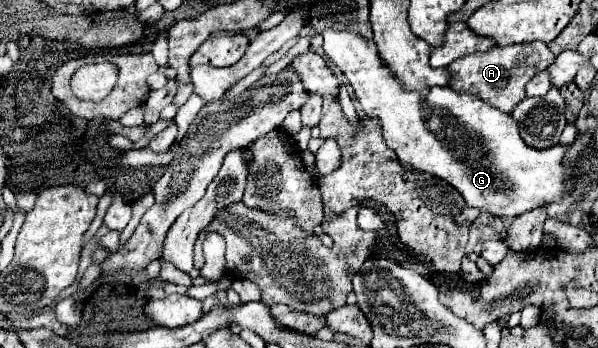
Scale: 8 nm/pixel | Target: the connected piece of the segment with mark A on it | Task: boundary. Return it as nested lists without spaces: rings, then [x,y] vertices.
[[[532,41],[532,43],[520,43],[520,45],[508,45],[508,47],[494,47],[492,51],[484,53],[472,53],[468,57],[460,57],[448,65],[448,71],[452,75],[450,87],[460,93],[474,95],[492,107],[510,113],[516,103],[520,103],[524,95],[524,85],[544,71],[554,61],[552,51],[546,43]]]

